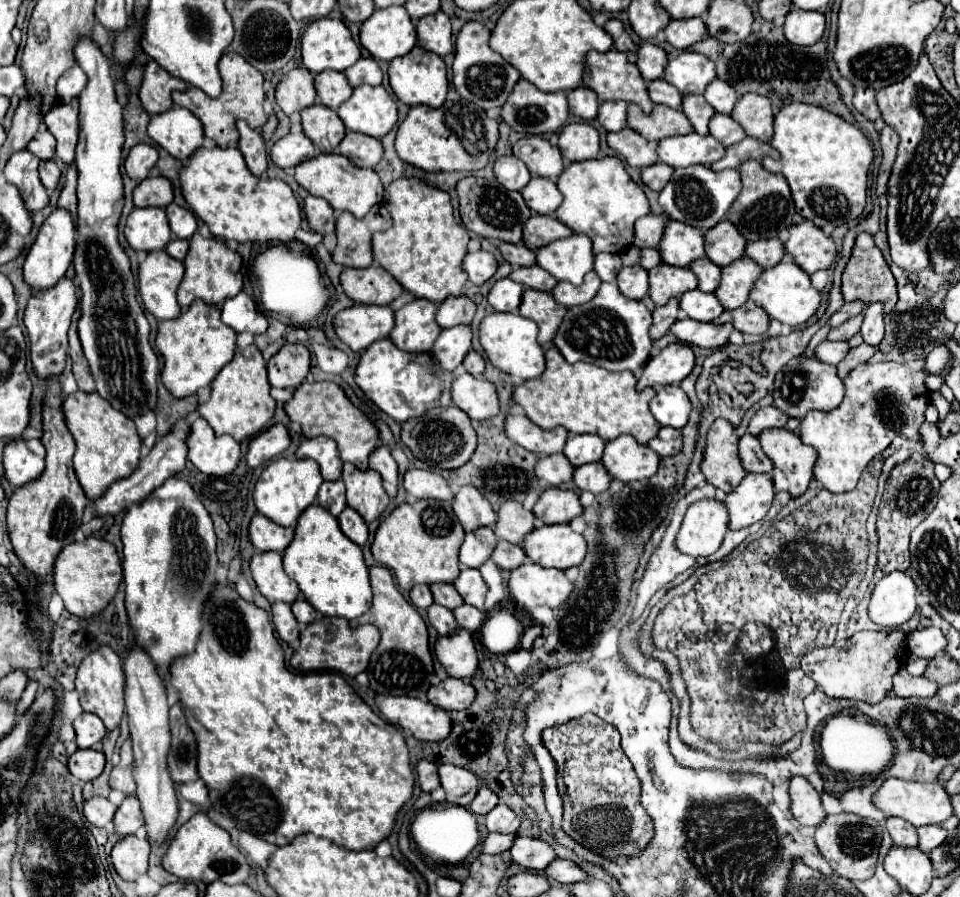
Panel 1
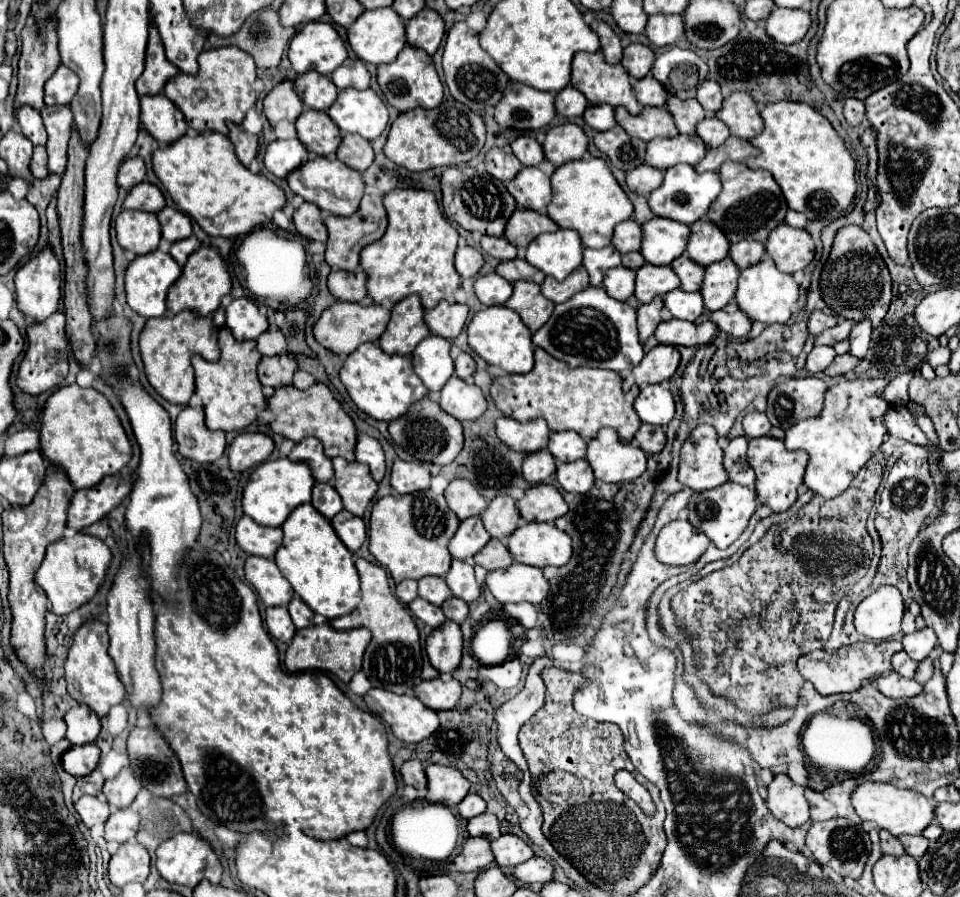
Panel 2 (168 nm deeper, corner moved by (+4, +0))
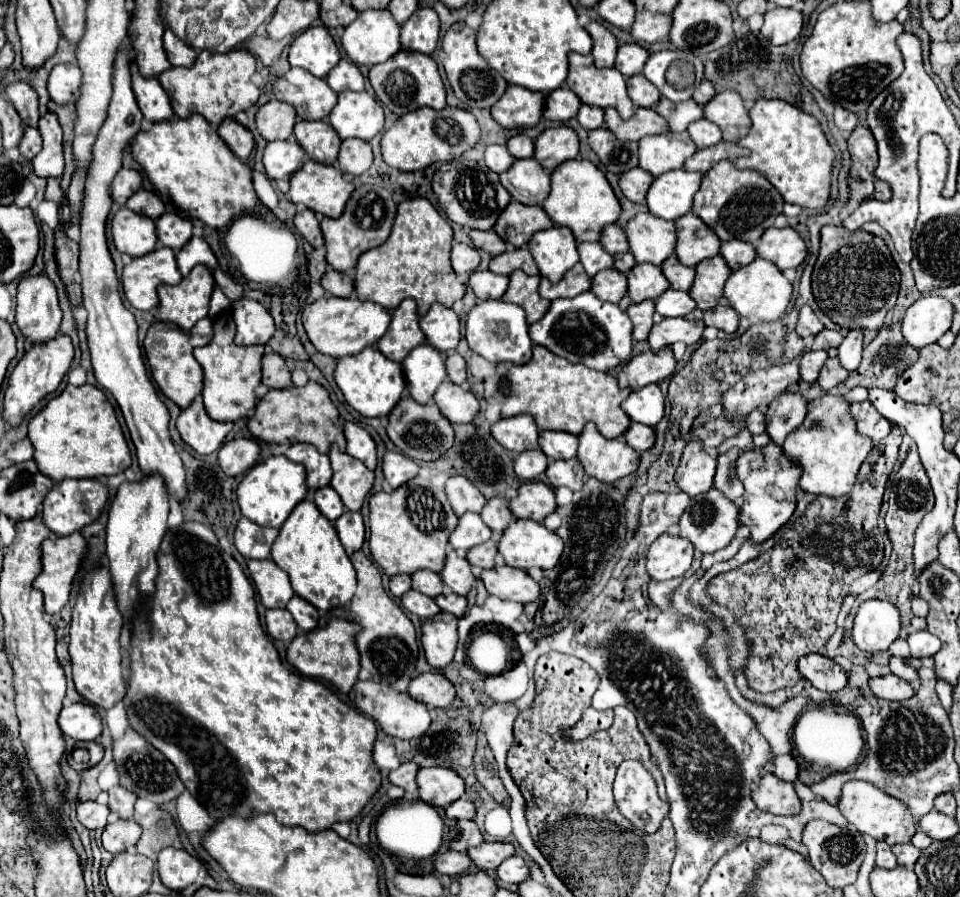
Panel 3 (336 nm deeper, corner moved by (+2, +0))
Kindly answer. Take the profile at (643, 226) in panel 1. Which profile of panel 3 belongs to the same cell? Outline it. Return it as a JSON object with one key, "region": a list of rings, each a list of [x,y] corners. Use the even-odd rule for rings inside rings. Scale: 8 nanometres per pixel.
{"region":[[[606,225],[606,227],[602,229],[600,245],[602,245],[602,249],[604,249],[606,253],[610,253],[610,255],[628,251],[628,247],[626,247],[626,235],[624,235],[624,231],[622,231],[618,225]]]}

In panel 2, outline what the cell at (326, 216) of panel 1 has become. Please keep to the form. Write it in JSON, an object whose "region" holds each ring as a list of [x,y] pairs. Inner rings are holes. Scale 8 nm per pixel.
{"region":[[[302,203],[296,213],[294,213],[294,225],[296,231],[308,239],[314,241],[326,241],[328,239],[328,229],[322,219],[322,211],[314,203]]]}

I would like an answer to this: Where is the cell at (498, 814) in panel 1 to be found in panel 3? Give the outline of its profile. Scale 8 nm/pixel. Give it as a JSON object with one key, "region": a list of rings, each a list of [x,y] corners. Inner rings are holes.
{"region":[[[458,821],[456,831],[458,831],[458,837],[454,837],[448,843],[448,849],[452,849],[452,851],[464,853],[466,849],[484,841],[484,837],[482,837],[482,833],[480,833],[480,829],[476,827],[474,821]]]}

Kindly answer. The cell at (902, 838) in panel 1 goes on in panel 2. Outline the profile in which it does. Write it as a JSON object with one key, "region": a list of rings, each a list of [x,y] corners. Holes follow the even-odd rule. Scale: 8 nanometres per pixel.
{"region":[[[880,829],[880,843],[882,843],[882,853],[884,855],[900,857],[900,855],[906,853],[904,845],[900,843],[900,839],[896,835],[892,835],[890,831],[886,831],[886,829]]]}

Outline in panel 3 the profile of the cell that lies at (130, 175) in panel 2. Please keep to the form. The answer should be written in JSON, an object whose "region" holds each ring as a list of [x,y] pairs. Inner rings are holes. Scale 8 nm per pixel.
{"region":[[[120,169],[114,177],[114,183],[110,185],[110,195],[114,201],[118,201],[120,197],[128,199],[130,195],[134,195],[140,189],[142,177],[138,171],[134,169]]]}

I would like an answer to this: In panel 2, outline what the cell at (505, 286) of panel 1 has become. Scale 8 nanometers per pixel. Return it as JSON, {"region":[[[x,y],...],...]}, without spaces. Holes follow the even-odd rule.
{"region":[[[498,273],[478,277],[474,283],[474,291],[476,291],[476,297],[486,307],[504,305],[508,301],[508,297],[512,297],[512,285],[504,277],[500,277]]]}

